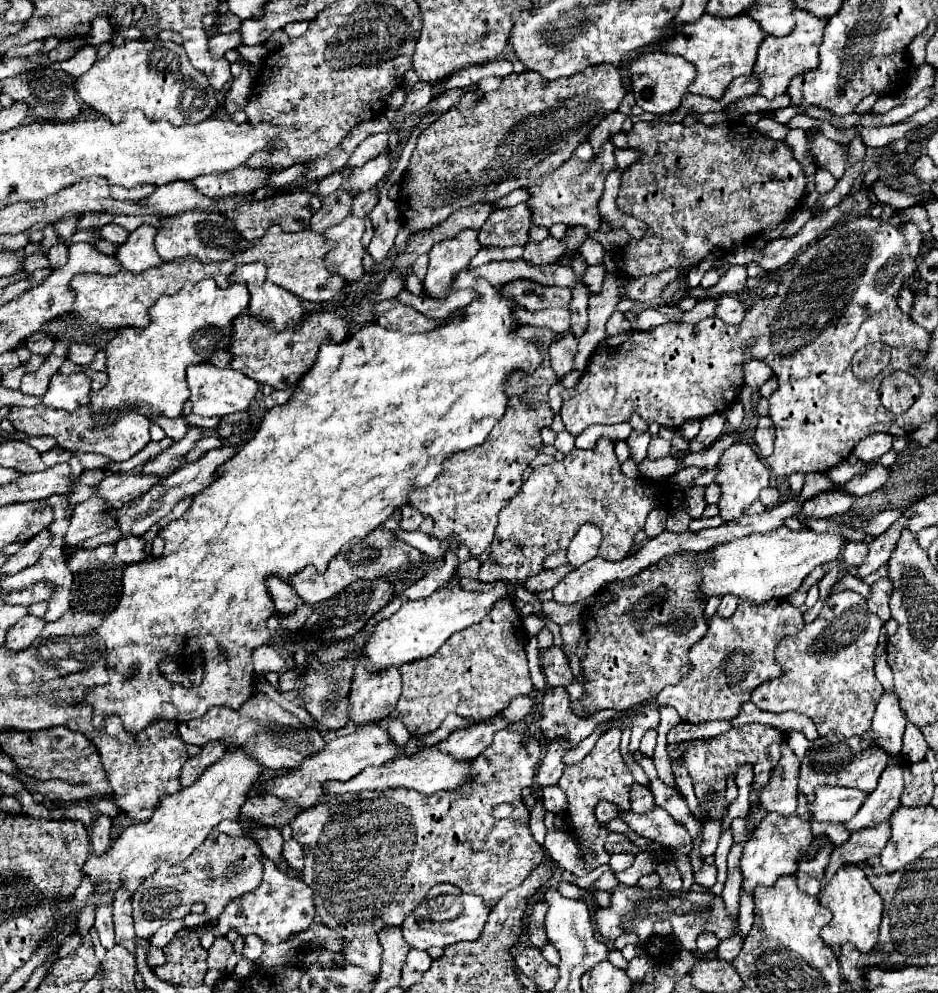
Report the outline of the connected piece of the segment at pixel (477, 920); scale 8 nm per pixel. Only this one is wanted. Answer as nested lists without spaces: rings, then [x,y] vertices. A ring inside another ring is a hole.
[[[440,883],[428,891],[428,897],[414,909],[410,917],[406,917],[400,929],[402,937],[414,949],[446,947],[458,941],[474,941],[476,937],[480,937],[488,913],[490,909],[484,905],[484,901],[480,901],[480,897],[466,895],[450,883]]]

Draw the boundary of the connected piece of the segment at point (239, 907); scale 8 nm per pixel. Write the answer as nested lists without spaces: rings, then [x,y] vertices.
[[[264,857],[264,879],[260,887],[238,897],[236,901],[230,901],[224,913],[220,913],[220,917],[216,919],[216,929],[220,935],[226,935],[230,927],[236,927],[242,937],[250,935],[252,931],[262,941],[270,945],[278,945],[288,941],[292,935],[306,931],[314,923],[316,909],[312,899],[314,893],[302,879],[292,879],[284,875],[280,869],[276,869],[272,861]]]

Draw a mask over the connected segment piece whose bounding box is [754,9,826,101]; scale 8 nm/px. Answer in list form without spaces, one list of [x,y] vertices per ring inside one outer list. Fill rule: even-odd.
[[[794,9],[792,15],[796,19],[794,31],[790,35],[786,35],[786,37],[766,37],[762,41],[762,45],[760,45],[758,61],[754,65],[754,75],[760,81],[758,95],[766,97],[768,101],[772,101],[774,97],[782,95],[788,89],[790,79],[796,73],[804,73],[808,69],[816,69],[816,65],[818,65],[818,45],[820,45],[820,37],[824,33],[826,21],[806,13],[802,9]]]

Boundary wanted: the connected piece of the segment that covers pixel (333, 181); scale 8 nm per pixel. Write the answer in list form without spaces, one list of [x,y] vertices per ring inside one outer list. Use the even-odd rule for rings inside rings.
[[[334,173],[334,175],[328,175],[328,177],[324,177],[322,181],[318,181],[316,183],[316,195],[318,197],[326,197],[326,195],[330,195],[332,191],[336,191],[336,189],[340,189],[342,187],[342,175],[340,173]]]

